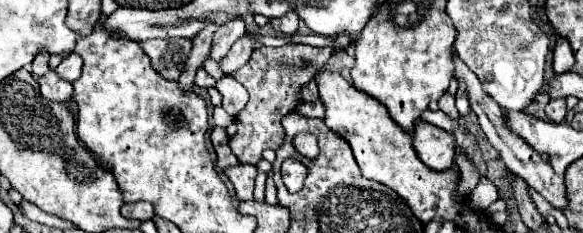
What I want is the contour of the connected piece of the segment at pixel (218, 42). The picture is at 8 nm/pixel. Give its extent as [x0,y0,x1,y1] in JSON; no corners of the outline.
[206,18,246,64]

